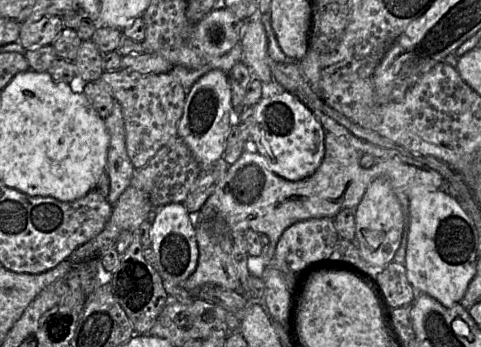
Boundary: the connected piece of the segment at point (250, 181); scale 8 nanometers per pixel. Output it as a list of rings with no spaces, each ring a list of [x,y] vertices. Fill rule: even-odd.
[[[331,132],[325,133],[325,154],[317,170],[299,181],[289,181],[274,173],[264,156],[253,149],[252,144],[242,152],[238,160],[221,172],[221,177],[200,212],[195,216],[196,239],[199,248],[195,271],[183,283],[162,280],[167,293],[167,302],[190,304],[194,299],[189,292],[205,284],[214,284],[230,290],[240,290],[240,283],[230,255],[224,250],[210,228],[212,218],[224,218],[233,230],[245,233],[254,230],[266,234],[270,243],[267,256],[272,259],[282,233],[292,224],[311,218],[334,218],[342,209],[355,209],[360,203],[368,185],[379,177],[388,179],[396,194],[404,215],[401,244],[393,262],[405,265],[409,232],[409,206],[412,196],[442,190],[443,178],[434,171],[418,168],[397,159],[377,159],[370,168],[360,166],[360,153],[343,138]]]

